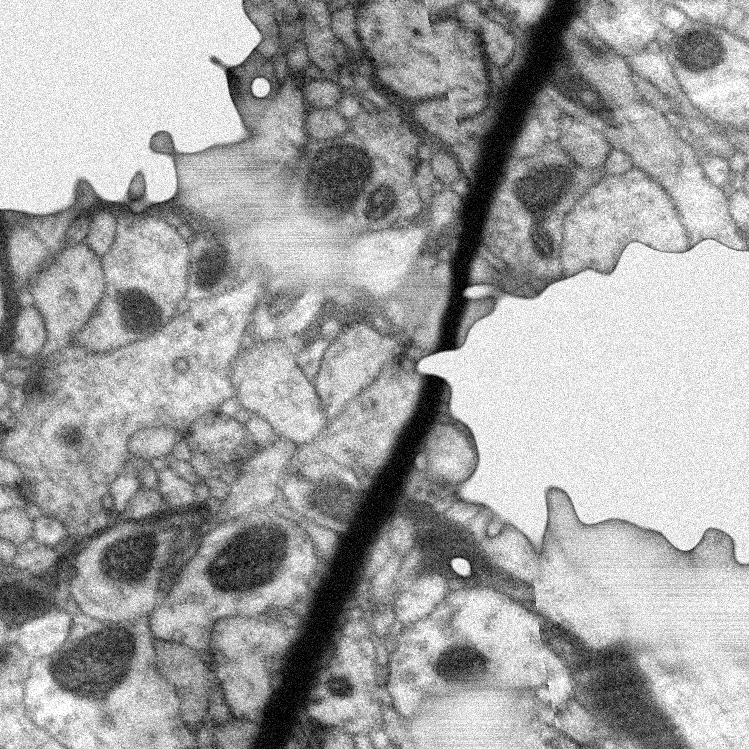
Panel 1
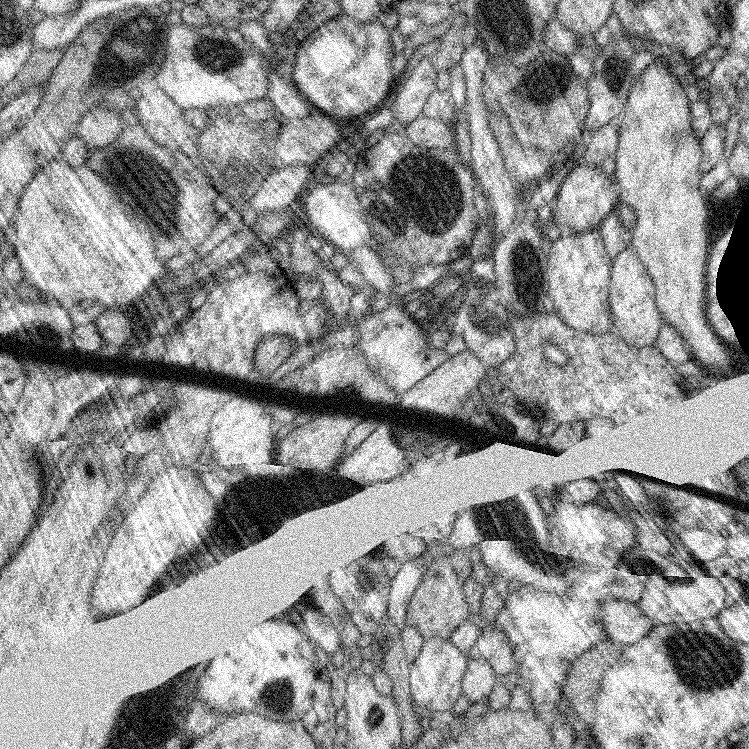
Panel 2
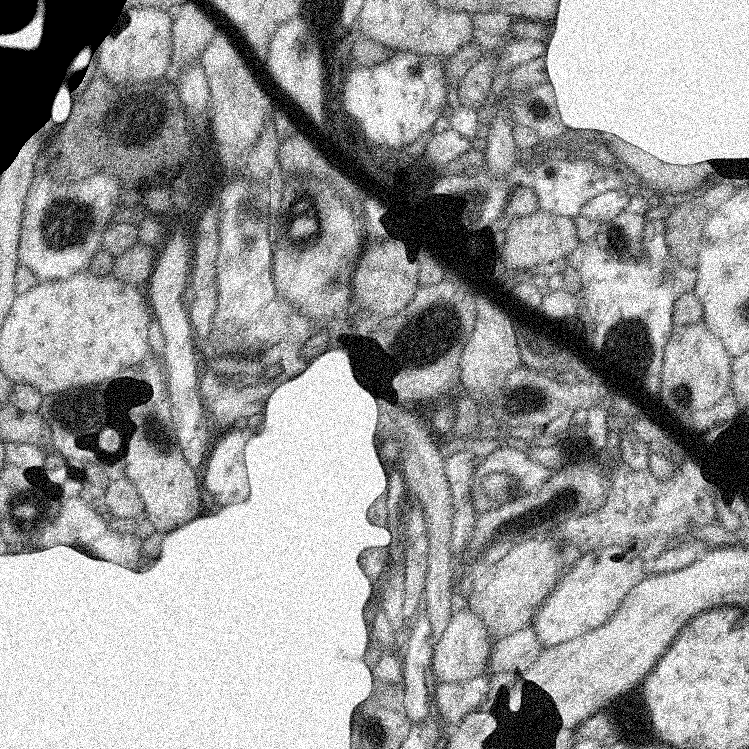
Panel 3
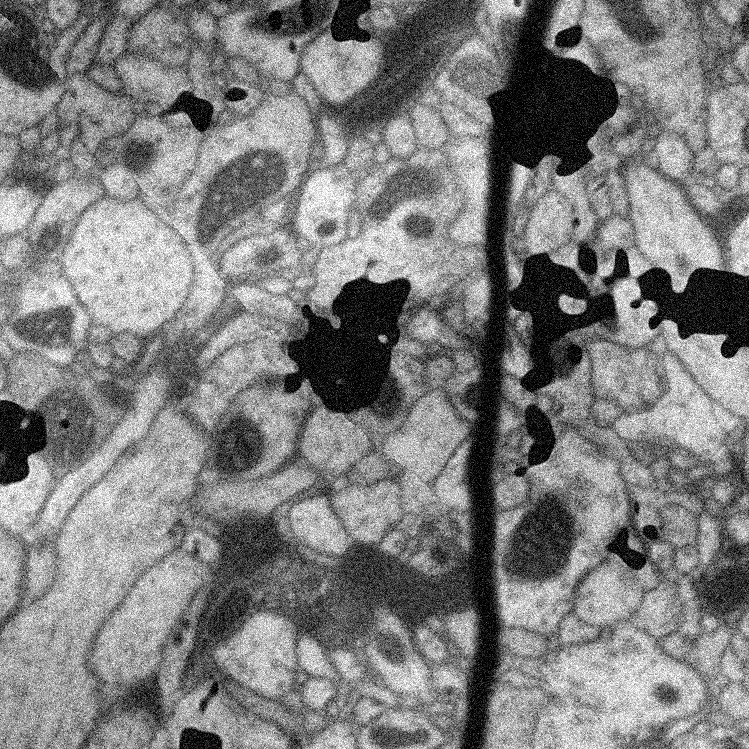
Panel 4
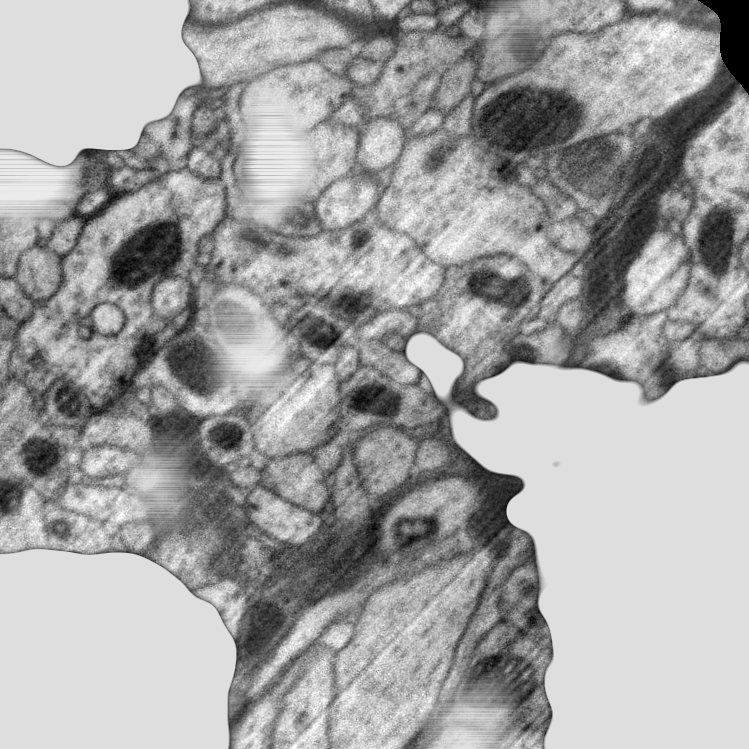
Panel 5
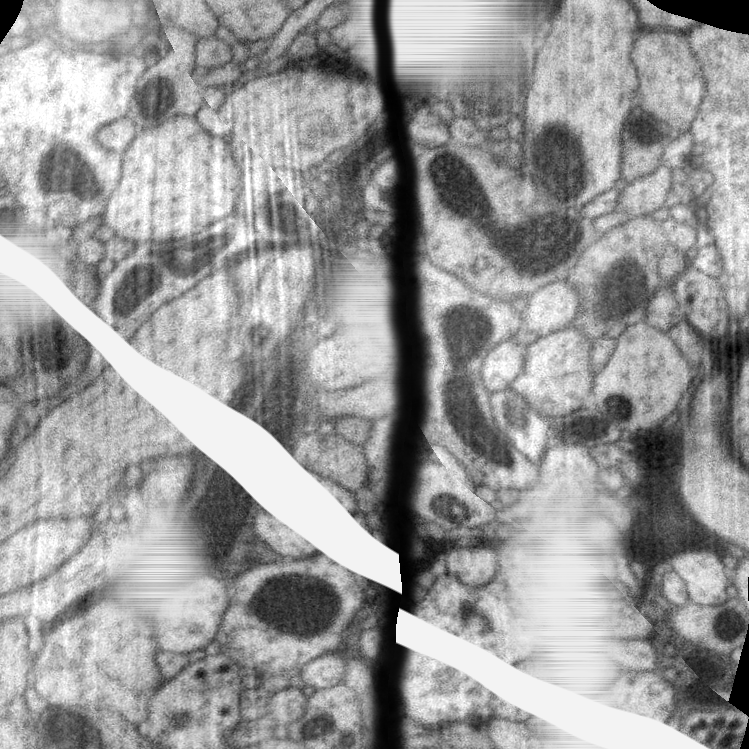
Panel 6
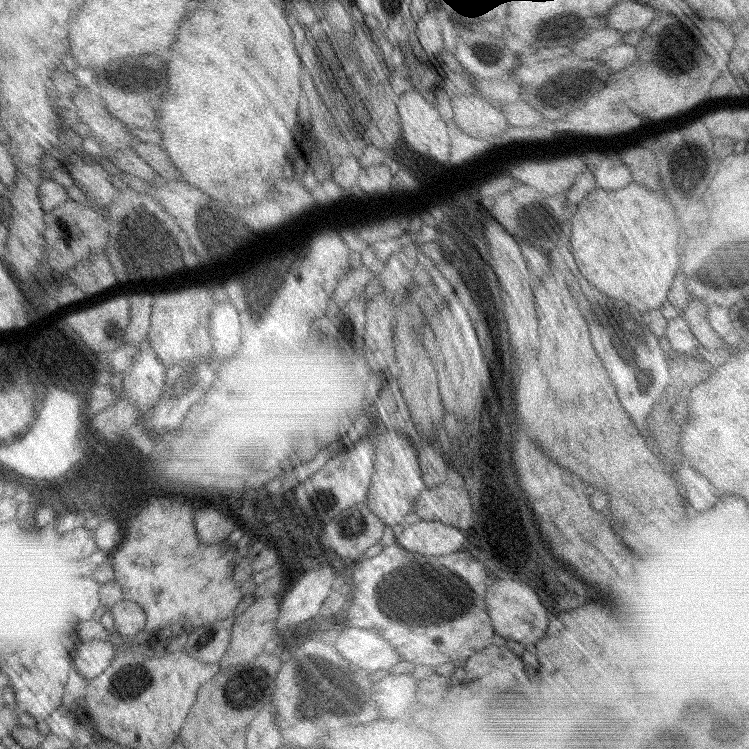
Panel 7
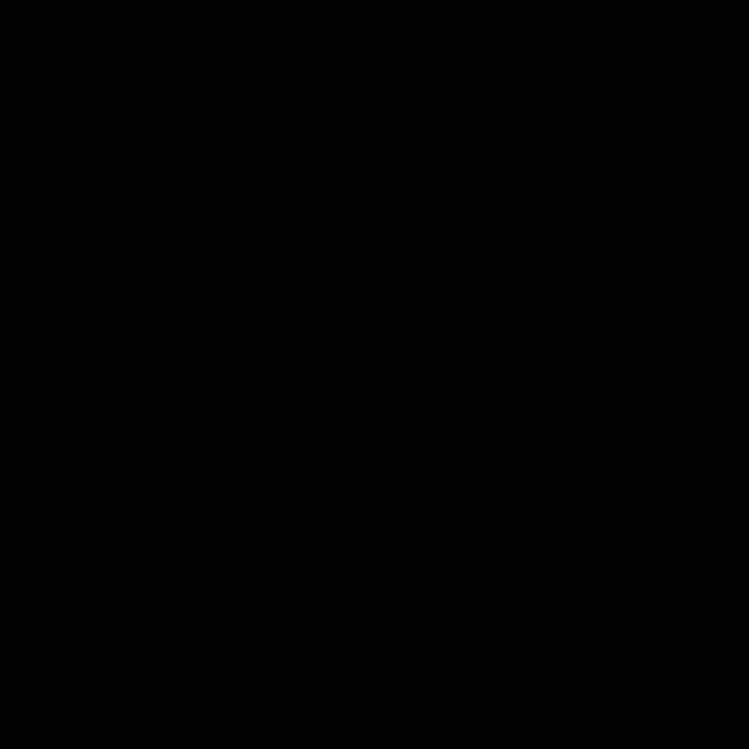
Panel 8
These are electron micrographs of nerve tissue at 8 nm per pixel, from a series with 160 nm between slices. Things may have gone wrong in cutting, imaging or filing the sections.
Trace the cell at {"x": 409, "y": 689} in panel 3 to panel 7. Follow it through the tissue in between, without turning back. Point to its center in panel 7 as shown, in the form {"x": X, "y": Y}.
{"x": 224, "y": 328}

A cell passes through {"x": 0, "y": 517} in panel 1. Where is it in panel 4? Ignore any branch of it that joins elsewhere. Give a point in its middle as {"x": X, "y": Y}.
{"x": 679, "y": 525}

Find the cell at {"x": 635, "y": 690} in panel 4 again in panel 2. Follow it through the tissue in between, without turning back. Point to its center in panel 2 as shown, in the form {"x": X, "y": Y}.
{"x": 685, "y": 683}

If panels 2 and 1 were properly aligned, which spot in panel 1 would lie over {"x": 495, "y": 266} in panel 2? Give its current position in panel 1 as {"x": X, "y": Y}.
{"x": 254, "y": 264}

